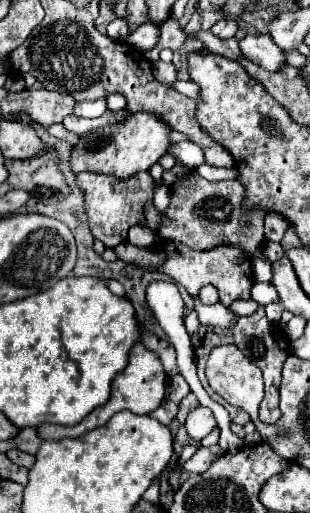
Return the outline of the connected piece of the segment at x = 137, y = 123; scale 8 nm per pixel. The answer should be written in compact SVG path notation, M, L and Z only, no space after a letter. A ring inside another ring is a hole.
M135 112L119 128L105 126L89 134L83 134L71 152L71 168L75 174L91 170L113 174L117 178L127 178L135 172L149 170L153 164L157 164L157 160L167 152L171 132L173 130L167 128L167 124L159 120L159 116L151 112Z

